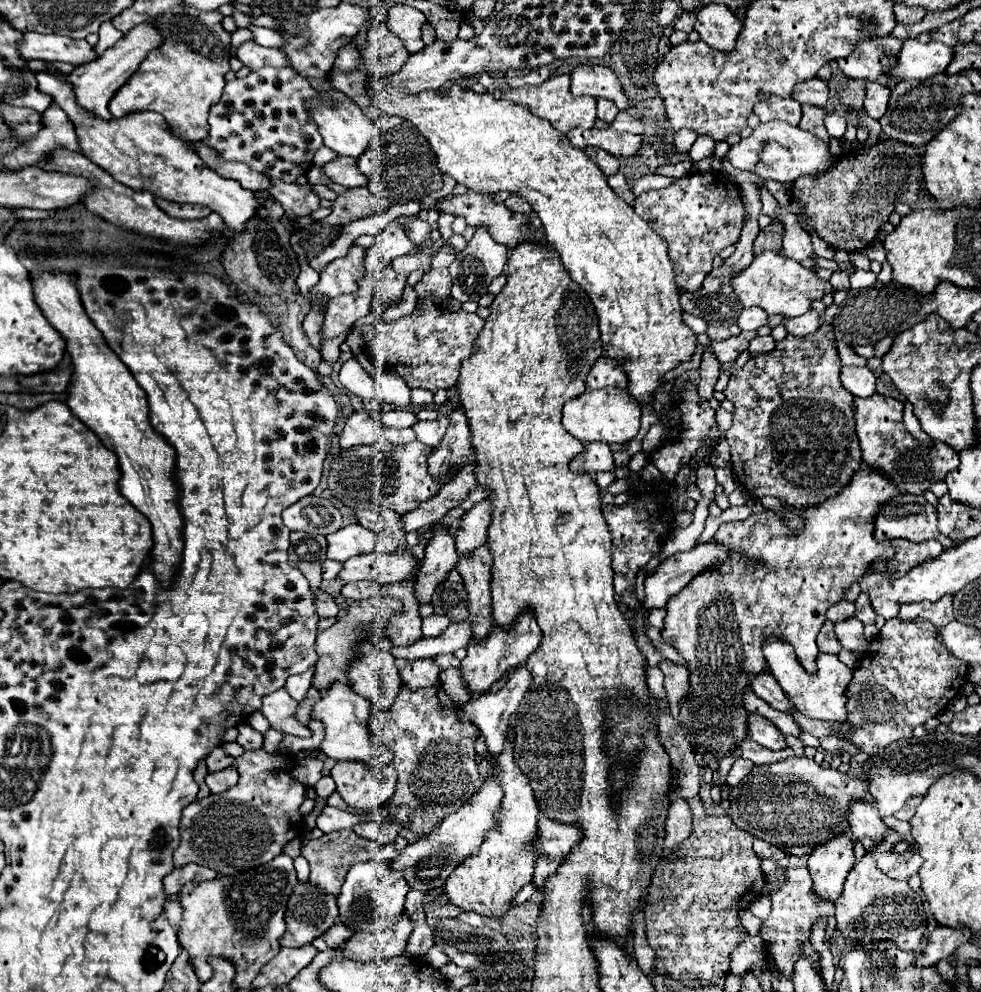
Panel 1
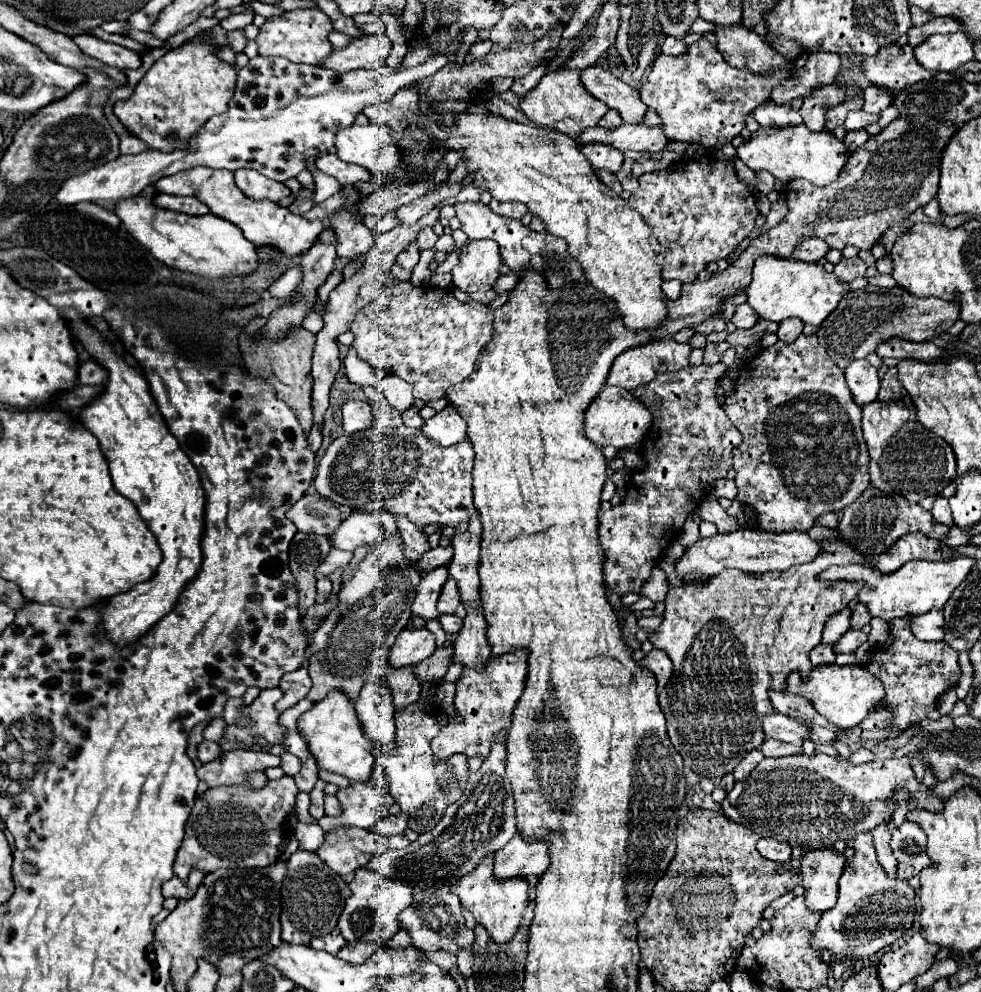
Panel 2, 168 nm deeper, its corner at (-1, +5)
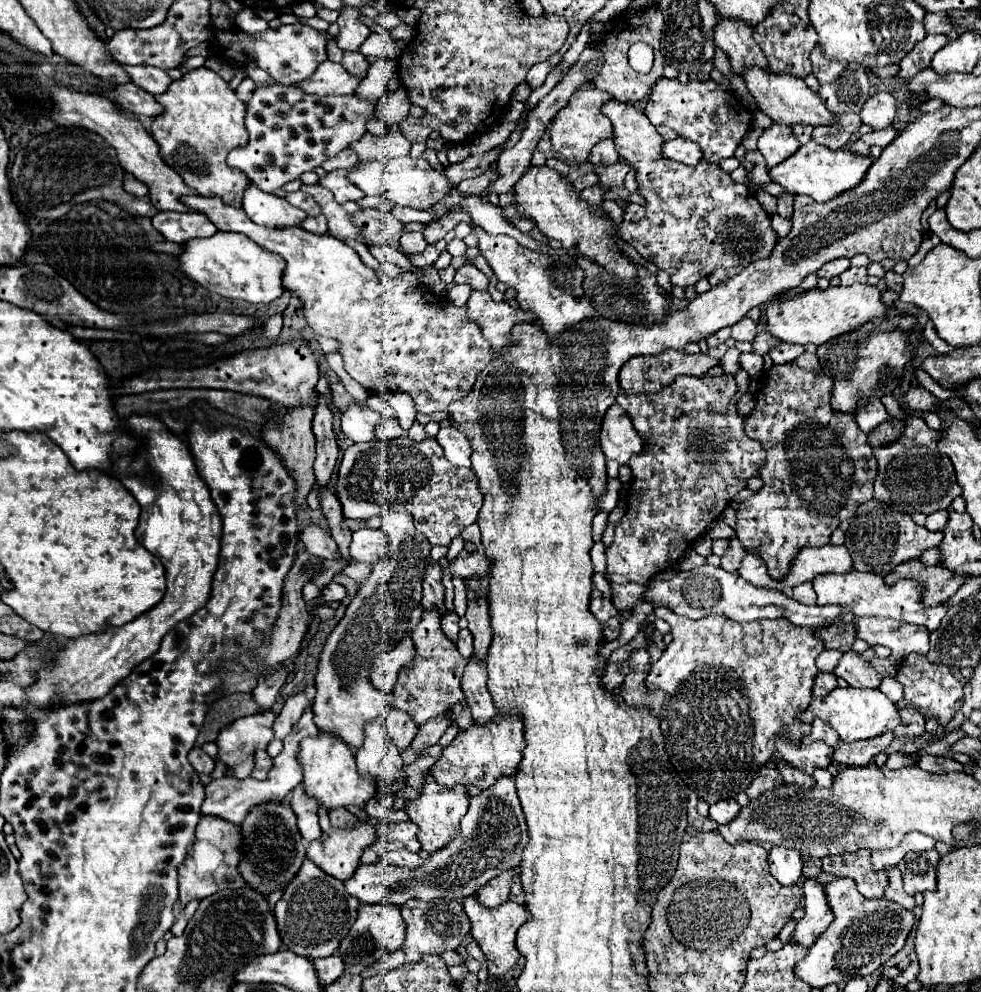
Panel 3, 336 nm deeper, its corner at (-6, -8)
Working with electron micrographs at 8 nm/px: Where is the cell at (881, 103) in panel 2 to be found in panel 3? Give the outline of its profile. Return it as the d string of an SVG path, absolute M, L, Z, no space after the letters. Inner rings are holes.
M879 92L873 94L861 108L861 120L863 124L871 126L873 130L879 128L887 128L891 126L893 118L895 118L895 98L887 92Z

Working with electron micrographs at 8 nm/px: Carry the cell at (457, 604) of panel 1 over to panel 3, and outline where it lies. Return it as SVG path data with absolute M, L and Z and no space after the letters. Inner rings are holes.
M445 612L441 616L441 628L445 632L445 636L451 636L451 640L457 640L457 632L459 632L459 616L455 612Z

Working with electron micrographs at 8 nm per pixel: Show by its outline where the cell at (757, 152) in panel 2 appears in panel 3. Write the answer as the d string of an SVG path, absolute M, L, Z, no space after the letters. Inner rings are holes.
M811 140L803 144L795 154L785 158L781 164L769 168L769 176L773 182L783 186L791 194L807 194L817 202L829 202L841 192L855 188L857 182L863 180L871 162L873 162L871 158L857 156L847 148L829 150L827 146L821 146L815 140Z

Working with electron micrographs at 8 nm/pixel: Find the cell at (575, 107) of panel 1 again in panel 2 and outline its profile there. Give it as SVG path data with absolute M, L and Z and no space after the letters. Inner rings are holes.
M558 69L554 73L548 73L530 93L526 93L520 107L534 125L554 127L560 133L570 135L572 139L578 139L584 129L596 127L608 111L608 105L604 105L586 91L580 81L580 69Z

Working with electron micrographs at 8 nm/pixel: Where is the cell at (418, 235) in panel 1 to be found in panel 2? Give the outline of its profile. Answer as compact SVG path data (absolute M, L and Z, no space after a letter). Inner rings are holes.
M426 227L418 235L418 249L432 249L436 241L438 241L438 235L432 231L432 227Z

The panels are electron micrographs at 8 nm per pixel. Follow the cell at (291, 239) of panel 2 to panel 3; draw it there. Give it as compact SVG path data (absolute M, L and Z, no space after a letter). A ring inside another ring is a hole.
M181 196L181 202L193 210L203 212L217 226L217 230L241 232L263 250L285 258L283 286L299 294L303 302L305 320L315 334L329 336L341 342L339 352L343 356L345 370L361 386L373 388L373 390L407 392L415 400L417 412L423 412L423 414L433 414L439 410L447 412L447 406L453 400L463 398L471 390L475 376L493 358L489 340L483 336L481 328L467 318L465 308L457 308L445 296L435 294L425 286L407 284L401 278L381 282L379 276L371 268L367 268L361 262L359 254L351 246L347 246L343 240L333 238L329 234L319 236L299 226L293 226L293 228L259 226L245 214L243 208L229 206L219 196Z

